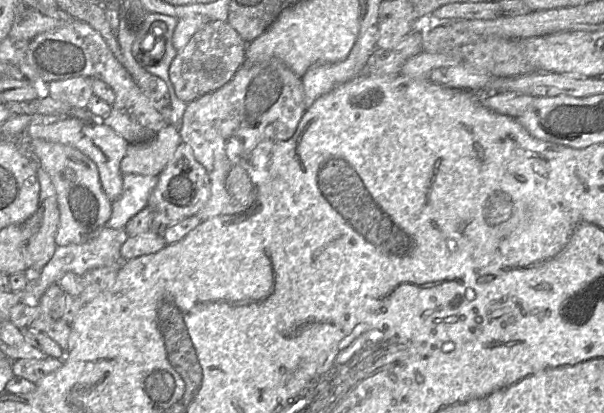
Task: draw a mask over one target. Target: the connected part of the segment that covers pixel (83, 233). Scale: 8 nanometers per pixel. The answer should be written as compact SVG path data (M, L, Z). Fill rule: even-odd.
M43 139L27 141L29 155L49 176L55 187L59 208L56 246L82 244L106 226L112 213L112 201L104 193L96 164L78 149Z

